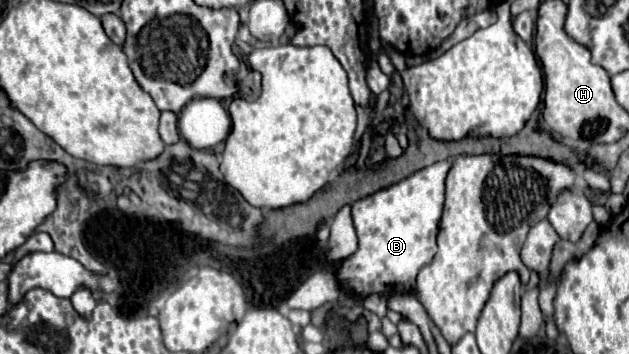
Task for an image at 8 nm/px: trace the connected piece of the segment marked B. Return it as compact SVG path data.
M450 162L426 166L408 178L382 188L352 204L352 220L358 234L358 250L342 260L336 278L342 290L358 298L370 294L390 296L416 288L416 274L436 254L436 234L444 204L444 180Z

